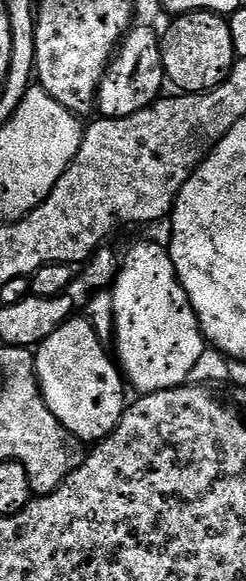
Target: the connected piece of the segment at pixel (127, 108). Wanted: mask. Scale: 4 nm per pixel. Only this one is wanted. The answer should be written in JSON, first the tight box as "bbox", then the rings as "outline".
{"bbox":[96,26,167,118],"outline":[[[137,26],[127,30],[98,85],[96,110],[103,118],[132,116],[154,105],[163,93],[162,86],[167,85],[159,31],[150,26]]]}

